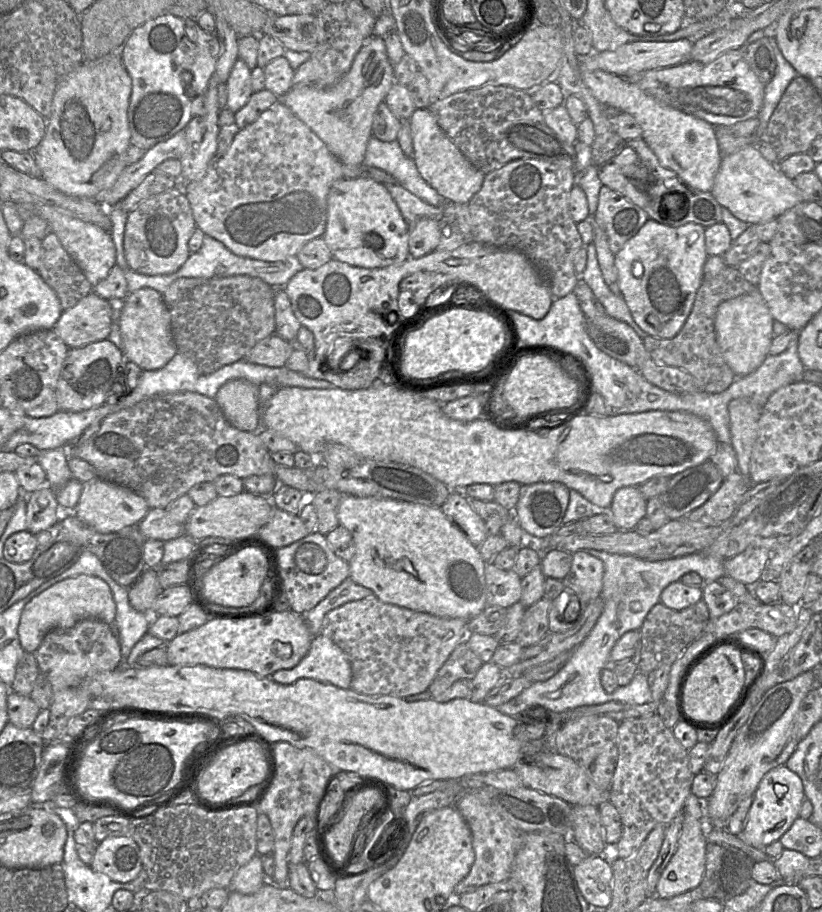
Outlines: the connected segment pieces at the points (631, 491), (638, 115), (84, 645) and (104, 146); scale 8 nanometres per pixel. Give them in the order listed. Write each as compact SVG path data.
M638 486L622 487L615 492L607 511L619 531L631 531L646 516L646 503Z
M583 71L582 81L605 107L613 107L634 117L642 130L641 138L657 157L659 164L674 171L691 189L710 192L722 155L715 126L707 121L665 105L644 92L635 82L602 71Z
M84 619L71 628L49 631L34 656L40 672L53 683L49 721L41 733L43 746L47 746L65 737L69 719L88 709L92 697L86 689L80 688L82 679L98 672L114 670L121 663L121 650L107 623Z
M112 53L93 61L84 61L59 83L51 113L46 118L44 136L32 151L45 182L65 195L85 199L96 199L100 192L115 184L127 166L126 154L131 145L127 119L131 87L131 79L121 56Z

